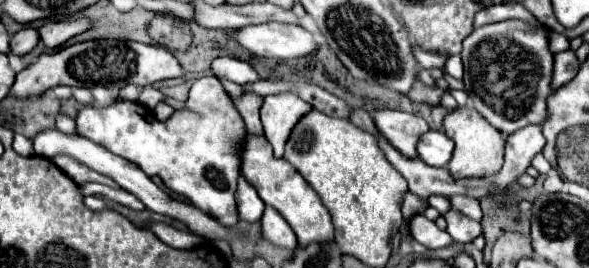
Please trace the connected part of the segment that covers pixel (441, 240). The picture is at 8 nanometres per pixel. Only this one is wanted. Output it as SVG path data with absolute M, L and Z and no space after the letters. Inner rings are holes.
M417 215L409 221L411 235L427 249L445 249L455 245L453 237L449 237L447 231L441 231L433 221L429 221L425 215Z

